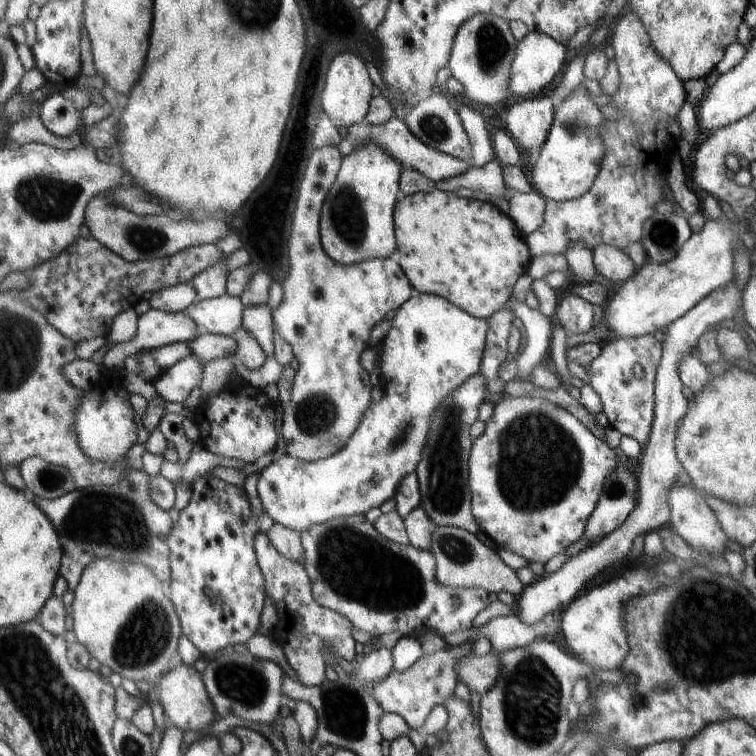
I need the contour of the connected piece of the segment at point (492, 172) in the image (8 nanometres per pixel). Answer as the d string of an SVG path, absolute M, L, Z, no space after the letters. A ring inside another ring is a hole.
M495 158L481 167L468 167L466 172L448 180L436 183L441 191L458 192L460 188L470 188L476 192L485 192L490 196L490 203L495 204L507 214L508 202L502 202L503 190L507 189L503 179L503 166Z

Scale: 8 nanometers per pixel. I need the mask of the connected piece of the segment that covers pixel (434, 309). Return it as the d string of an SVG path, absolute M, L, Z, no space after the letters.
M416 293L396 312L392 327L378 347L383 397L364 413L359 427L343 449L319 461L306 462L288 454L274 460L261 471L257 491L263 510L275 523L301 533L335 518L365 516L368 510L380 508L396 494L402 479L414 473L425 448L434 411L455 388L481 372L489 320L470 316L449 300L438 295Z

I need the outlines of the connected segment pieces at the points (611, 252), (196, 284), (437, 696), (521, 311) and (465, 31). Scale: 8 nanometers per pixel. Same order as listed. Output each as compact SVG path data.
M599 244L593 248L593 265L595 272L616 284L623 283L638 271L629 255L609 244Z
M227 256L222 257L217 263L197 274L190 283L200 300L213 299L227 294L226 279L229 272Z
M448 649L422 655L408 670L397 671L393 668L386 678L379 680L371 688L373 699L385 712L400 715L409 727L422 733L425 720L432 709L443 705L444 701L454 694L454 688L459 679L456 665L461 657L453 656Z
M512 299L505 304L505 308L510 308L515 316L524 325L527 345L522 350L522 354L515 356L517 366L517 379L528 381L533 373L534 367L538 366L544 356L548 354L551 336L554 327L554 319L544 316L539 310L532 310L524 302Z
M481 14L474 15L459 26L454 37L454 44L447 67L452 72L452 77L456 78L464 87L463 99L467 101L474 100L474 102L480 102L480 104L486 104L486 106L488 104L494 106L500 100L504 104L508 102L510 65L514 60L517 49L517 40L510 30L509 23L495 14Z

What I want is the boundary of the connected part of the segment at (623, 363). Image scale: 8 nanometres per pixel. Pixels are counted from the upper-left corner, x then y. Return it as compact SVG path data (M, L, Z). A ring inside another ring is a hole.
M656 335L608 338L601 344L600 356L595 358L587 369L589 384L602 401L602 412L607 416L609 426L621 435L634 438L645 447L654 420L655 380L663 349L662 344ZM636 364L640 364L644 369L644 375L640 379L634 377L632 371Z

